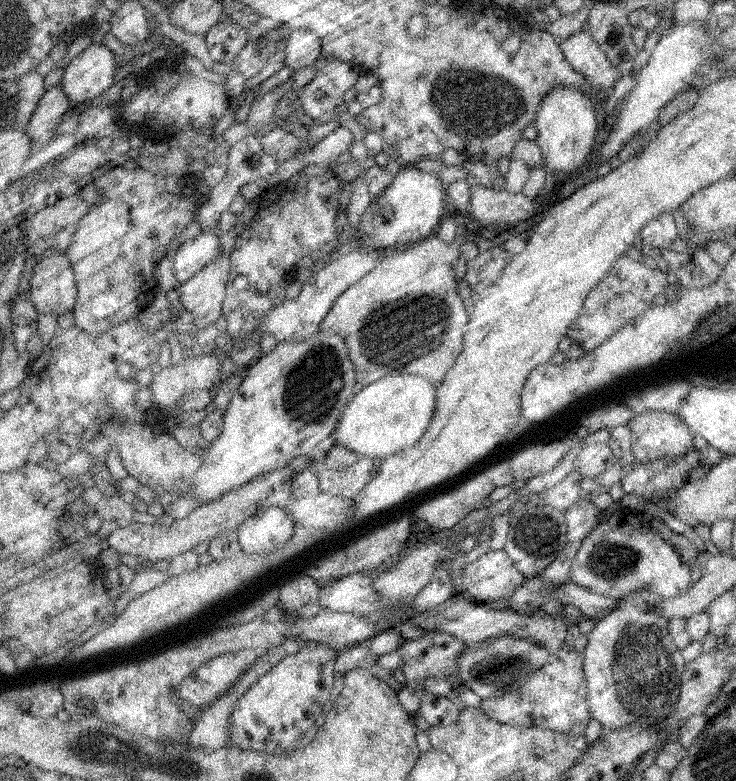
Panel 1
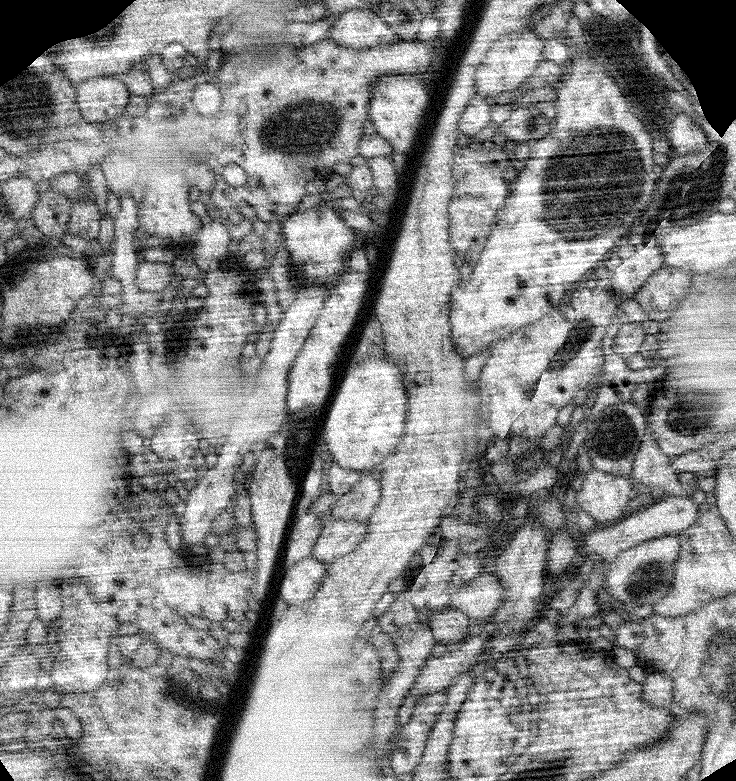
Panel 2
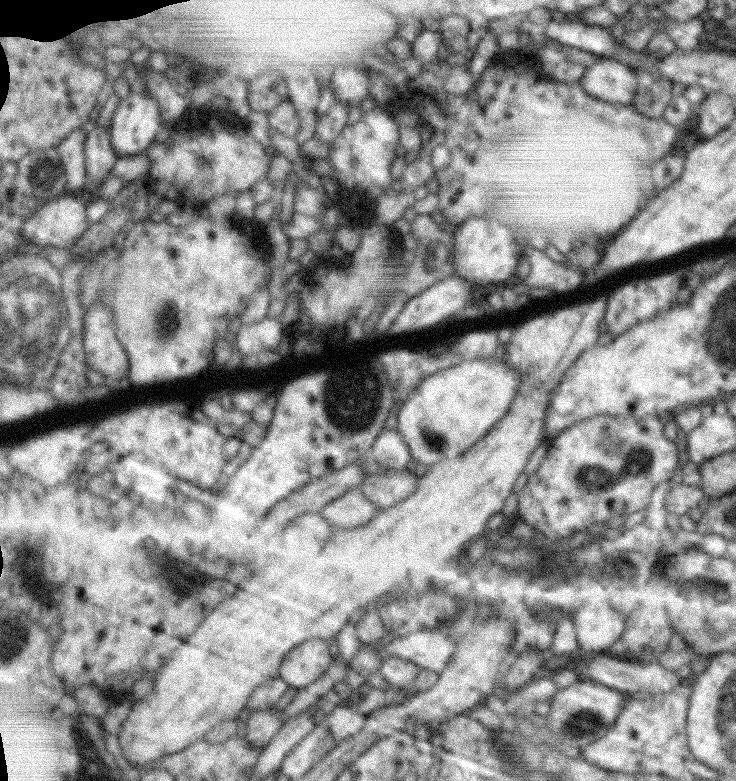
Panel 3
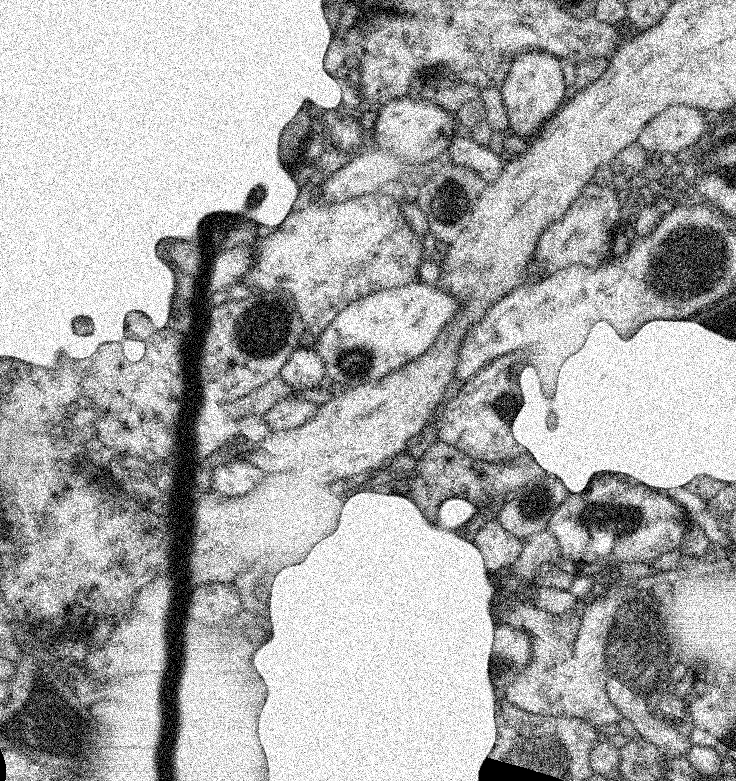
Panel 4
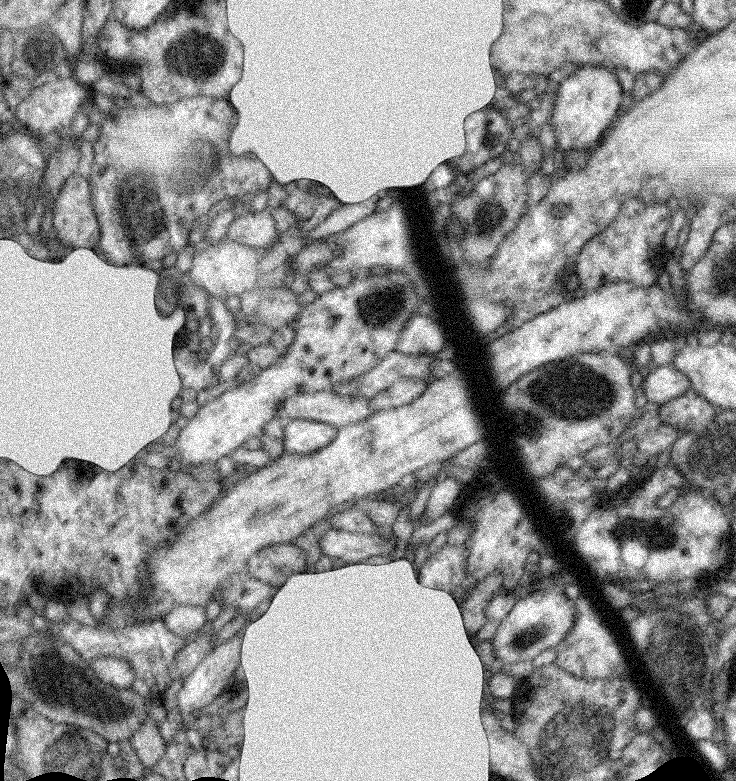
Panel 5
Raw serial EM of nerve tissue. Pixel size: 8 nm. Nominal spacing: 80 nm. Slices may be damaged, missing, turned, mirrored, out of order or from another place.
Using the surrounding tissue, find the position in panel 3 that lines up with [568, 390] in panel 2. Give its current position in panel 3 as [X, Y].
[599, 513]

